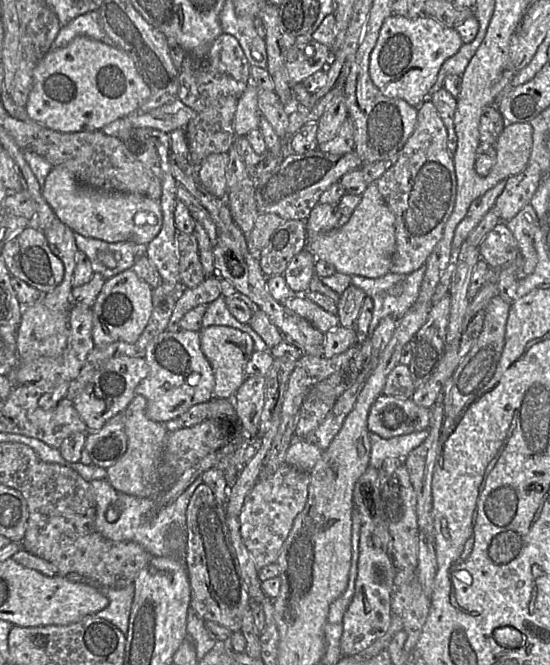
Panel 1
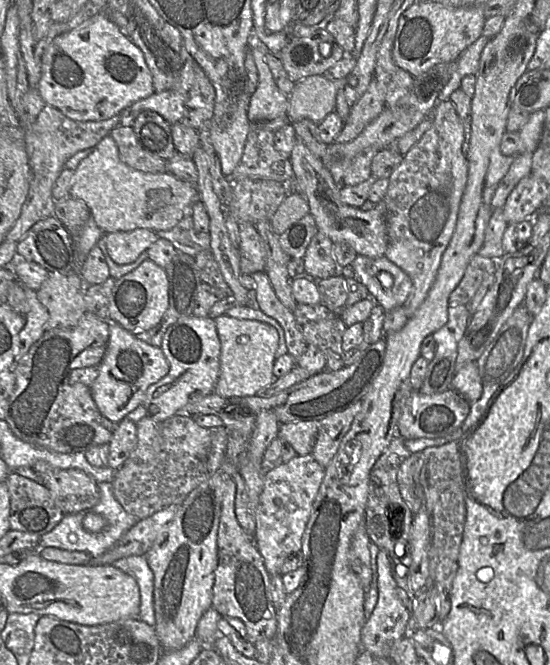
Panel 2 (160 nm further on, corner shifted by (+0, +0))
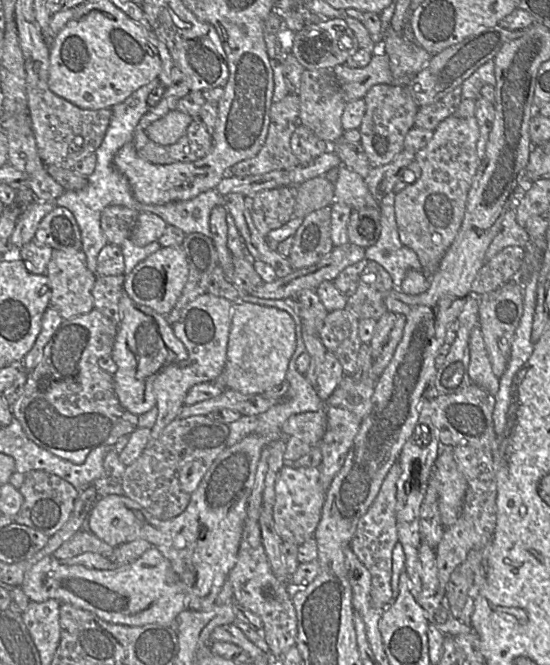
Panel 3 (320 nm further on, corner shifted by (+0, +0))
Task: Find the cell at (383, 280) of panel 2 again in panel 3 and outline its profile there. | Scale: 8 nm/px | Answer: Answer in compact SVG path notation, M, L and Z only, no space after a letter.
M394 194L379 201L382 229L376 243L365 251L365 260L380 262L390 274L395 290L399 290L409 270L421 270L417 254L404 246L399 238L395 218Z

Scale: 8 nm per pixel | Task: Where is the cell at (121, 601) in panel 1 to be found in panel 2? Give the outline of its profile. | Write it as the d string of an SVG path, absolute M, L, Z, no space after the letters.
M145 555L122 558L114 561L112 565L136 580L140 590L140 612L137 619L154 626L154 577Z

